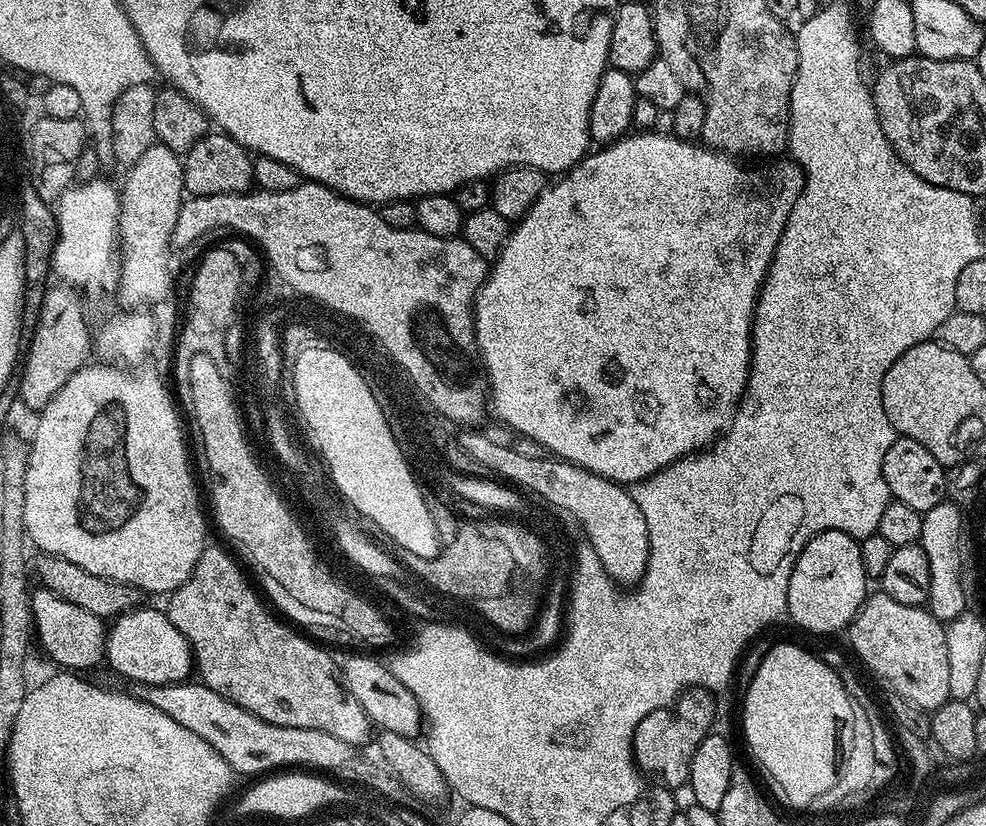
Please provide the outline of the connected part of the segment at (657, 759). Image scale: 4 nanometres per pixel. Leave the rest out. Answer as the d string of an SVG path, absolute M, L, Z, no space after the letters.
M706 688L687 689L667 708L654 710L646 714L642 722L638 722L638 730L634 730L632 739L632 758L641 773L656 776L652 778L667 784L673 790L679 789L679 784L687 785L694 750L698 750L702 738L713 731L716 704L712 701L712 696L713 693Z

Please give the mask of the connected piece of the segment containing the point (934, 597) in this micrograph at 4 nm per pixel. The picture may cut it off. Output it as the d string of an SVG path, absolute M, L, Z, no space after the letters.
M941 502L922 515L920 549L930 562L930 594L926 605L932 615L947 622L958 618L969 607L968 592L964 589L964 568L960 565L960 547L964 544L964 516L956 504Z

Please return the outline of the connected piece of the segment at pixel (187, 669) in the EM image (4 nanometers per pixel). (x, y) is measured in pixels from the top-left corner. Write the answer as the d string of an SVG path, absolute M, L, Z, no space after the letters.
M137 606L123 616L115 617L108 628L108 642L106 645L106 664L116 672L121 672L128 680L137 680L137 685L149 684L183 684L193 675L194 661L192 648L188 639L170 622L167 611L156 608Z

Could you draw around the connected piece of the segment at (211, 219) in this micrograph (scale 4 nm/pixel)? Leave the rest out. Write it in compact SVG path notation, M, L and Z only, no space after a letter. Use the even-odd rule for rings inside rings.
M302 182L294 190L282 190L281 192L262 192L249 190L238 194L210 194L209 196L194 196L185 199L180 207L178 222L174 222L174 234L172 235L173 249L188 248L199 236L207 232L216 232L219 228L233 228L244 236L260 243L260 248L265 252L267 263L273 263L284 277L287 277L296 288L311 293L334 304L334 298L358 298L362 300L362 318L368 322L372 330L376 330L376 336L387 344L388 349L395 353L397 360L403 364L419 381L420 388L428 393L428 396L442 410L445 418L453 425L480 426L486 416L486 396L483 391L474 394L472 390L456 390L448 388L442 380L438 380L436 372L430 368L430 364L408 344L410 332L406 330L408 320L414 312L414 328L418 336L438 336L440 332L448 332L448 336L456 336L462 340L462 362L466 368L470 368L470 378L474 384L474 390L482 390L486 380L478 367L478 353L476 351L476 322L474 319L474 305L480 287L488 279L490 264L485 257L474 250L462 238L438 238L434 234L426 234L415 227L408 229L395 229L388 226L379 211L375 207L361 204L359 200L349 200L341 196L333 188L325 184ZM402 326L402 334L396 338L394 328Z

